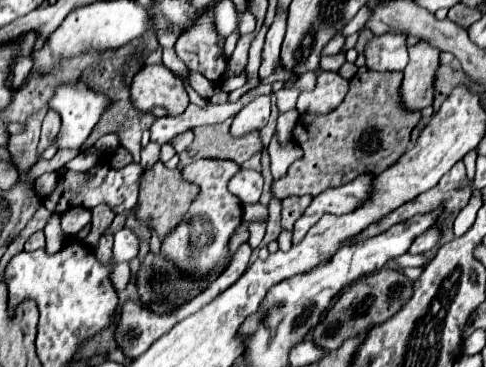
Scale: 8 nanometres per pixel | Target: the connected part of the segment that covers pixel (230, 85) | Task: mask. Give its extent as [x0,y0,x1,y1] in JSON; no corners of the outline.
[222,71,246,93]

